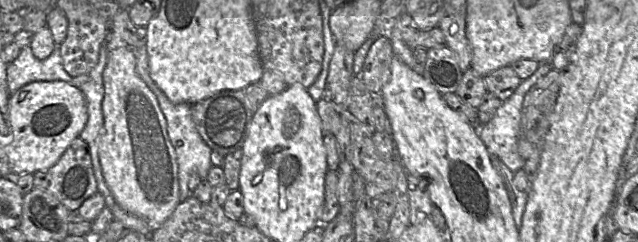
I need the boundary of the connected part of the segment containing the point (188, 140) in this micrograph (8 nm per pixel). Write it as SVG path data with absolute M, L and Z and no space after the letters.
M150 76L150 85L147 87L155 95L162 113L167 122L167 133L170 141L175 149L176 159L178 164L178 181L180 189L180 201L186 200L191 196L188 189L188 181L193 173L199 175L201 179L206 179L210 168L213 166L210 160L212 149L204 142L198 133L191 116L191 105L186 103L173 103L169 98L158 88Z

